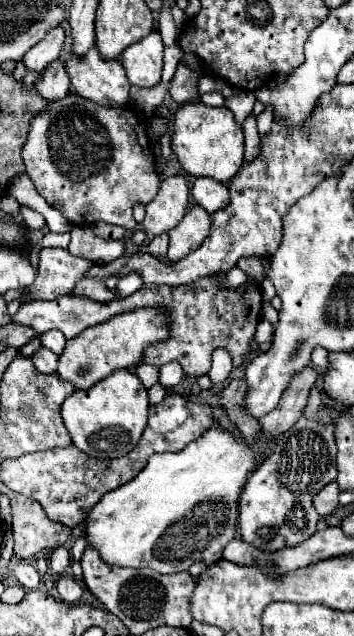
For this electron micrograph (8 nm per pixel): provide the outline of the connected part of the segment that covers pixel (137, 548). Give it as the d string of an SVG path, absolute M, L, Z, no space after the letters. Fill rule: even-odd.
M307 366L293 376L289 386L285 388L279 406L259 418L259 434L255 438L255 448L245 444L233 432L223 426L209 428L203 432L201 438L187 444L177 454L155 454L149 458L147 466L127 484L121 488L107 492L99 504L95 504L93 512L87 518L85 534L91 546L101 552L103 562L111 566L129 566L129 568L143 568L149 566L159 574L173 574L189 570L193 562L203 562L207 566L221 560L223 548L235 538L237 532L237 518L239 518L239 496L241 490L251 476L251 472L259 466L259 456L267 452L267 444L275 442L283 432L287 432L301 416L307 406L309 392L313 390L317 380L317 370Z

